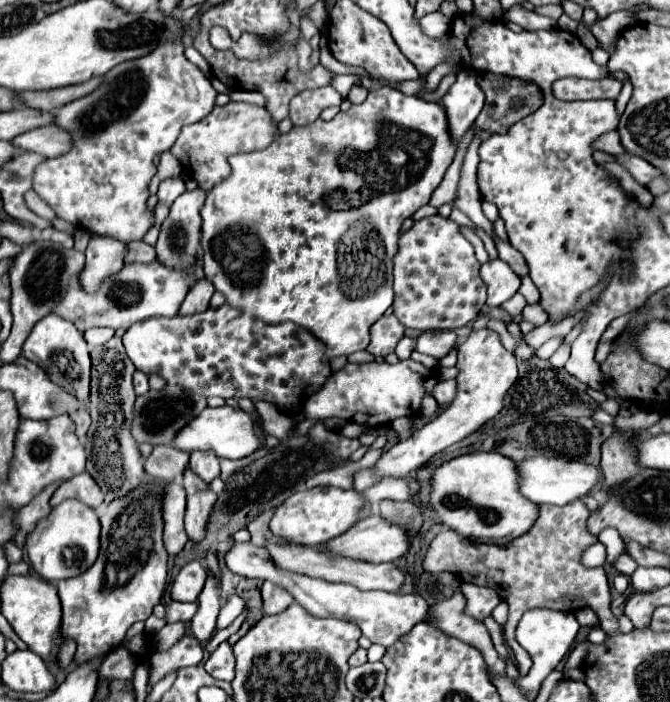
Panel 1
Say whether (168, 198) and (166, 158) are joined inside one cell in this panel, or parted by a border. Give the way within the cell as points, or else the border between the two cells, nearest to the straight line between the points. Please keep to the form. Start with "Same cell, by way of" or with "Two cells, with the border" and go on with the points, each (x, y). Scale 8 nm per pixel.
Two cells, with the border (156, 195), (159, 185), (161, 184), (161, 181), (164, 181), (168, 178), (181, 176)

